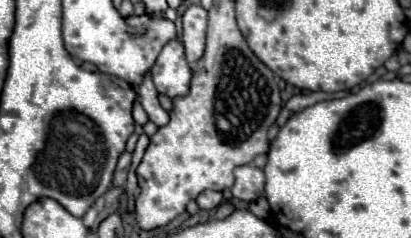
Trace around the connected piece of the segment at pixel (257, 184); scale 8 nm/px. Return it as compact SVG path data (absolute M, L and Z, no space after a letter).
M252 164L238 166L234 170L234 176L236 176L236 182L232 186L234 198L244 200L244 202L252 202L264 194L266 178L264 178L264 172L260 168L256 168Z

